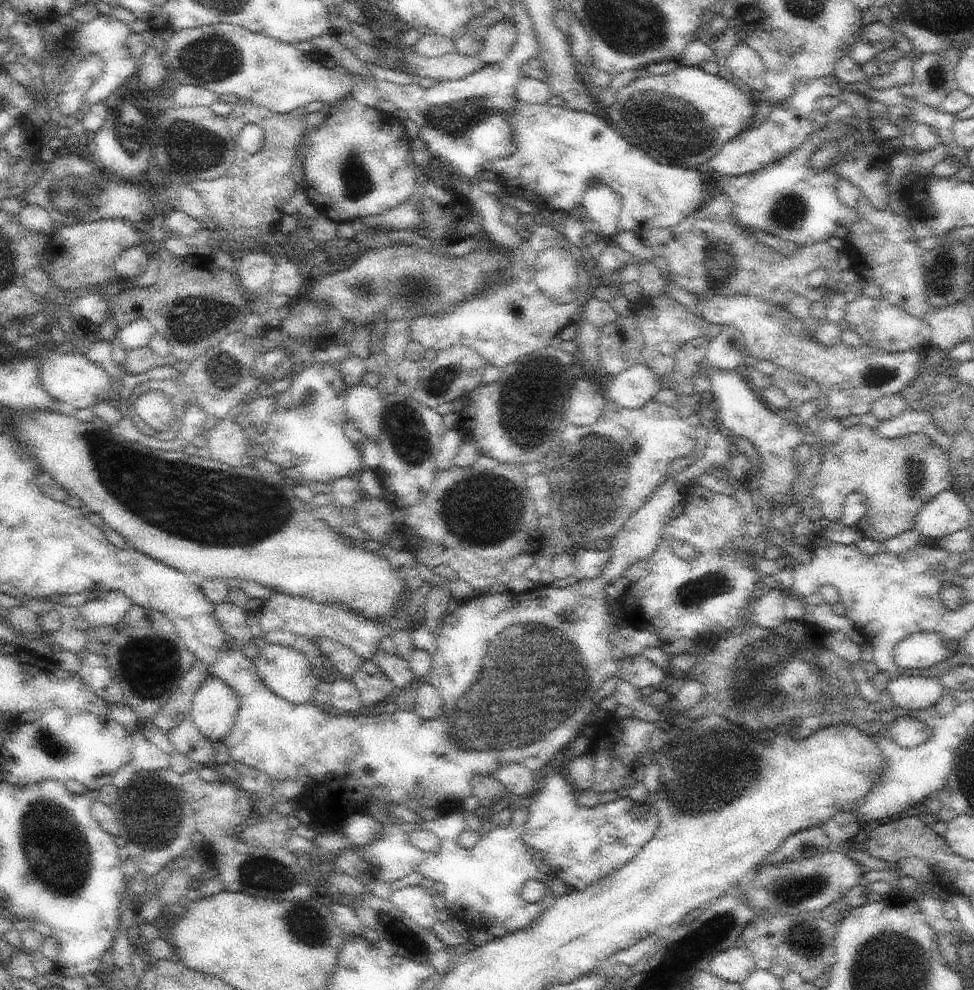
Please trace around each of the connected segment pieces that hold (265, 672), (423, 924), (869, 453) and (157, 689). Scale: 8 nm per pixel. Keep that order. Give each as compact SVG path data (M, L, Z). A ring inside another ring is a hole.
M267 644L257 656L254 656L254 660L262 682L271 692L288 700L291 704L302 705L314 702L316 688L322 679L320 674L312 672L310 665L316 661L315 659L305 655L304 652L300 652L300 650L296 650L296 648Z
M402 886L392 892L389 900L402 912L403 916L418 924L424 930L433 930L437 922L435 908L432 900L433 890L422 886Z
M857 424L844 427L844 433L836 443L826 443L817 435L809 437L816 452L815 458L821 458L821 462L818 464L819 470L809 482L812 488L809 497L815 499L816 506L824 513L823 516L826 519L840 522L846 498L852 492L866 494L870 500L870 510L865 518L858 522L857 528L862 532L864 538L872 541L884 543L906 531L912 531L918 512L938 494L951 490L952 472L950 472L950 464L948 464L948 453L943 447L935 445L925 433L885 438L878 434L876 429Z
M133 604L114 630L112 640L104 644L103 656L122 690L122 703L134 711L139 721L153 720L158 710L168 703L186 672L190 671L196 656L186 647L175 625L160 610Z

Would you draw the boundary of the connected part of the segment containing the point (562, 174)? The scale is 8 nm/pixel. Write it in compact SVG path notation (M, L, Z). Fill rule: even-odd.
M518 99L510 124L512 124L514 142L516 142L514 152L508 158L496 160L494 164L485 164L482 173L496 172L497 178L508 192L521 193L530 203L539 208L570 213L574 208L583 205L586 190L600 180L602 184L610 186L614 192L622 196L620 231L632 230L638 237L645 237L650 228L667 228L681 224L688 216L701 209L706 198L710 203L721 194L720 188L708 174L702 174L696 168L654 161L638 146L632 146L624 140L613 126L590 112L580 112L566 106L552 106L547 103L524 104Z

